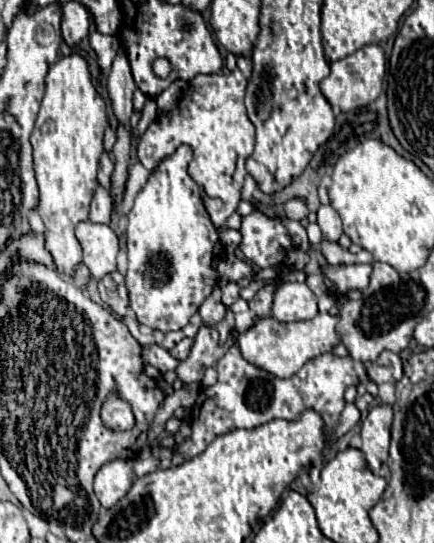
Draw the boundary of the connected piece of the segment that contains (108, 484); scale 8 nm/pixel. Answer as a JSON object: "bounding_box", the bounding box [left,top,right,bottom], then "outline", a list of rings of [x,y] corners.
{"bounding_box":[95,459,135,507],"outline":[[[113,459],[105,463],[95,475],[95,495],[103,507],[113,507],[127,491],[135,479],[133,459]]]}

